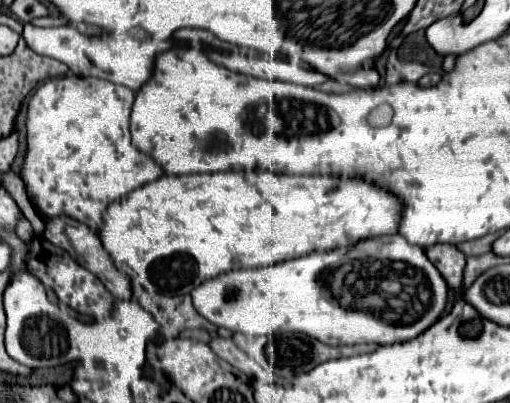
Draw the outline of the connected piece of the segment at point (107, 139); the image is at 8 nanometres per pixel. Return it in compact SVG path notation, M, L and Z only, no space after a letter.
M59 77L45 81L39 91L29 101L27 111L27 139L29 149L23 163L23 181L33 205L39 207L43 219L59 217L67 213L77 221L85 221L91 229L99 231L101 211L109 201L119 199L133 189L155 181L163 175L159 165L155 165L147 155L137 153L131 145L129 135L129 113L135 93L129 87L115 85L111 81L93 77Z

